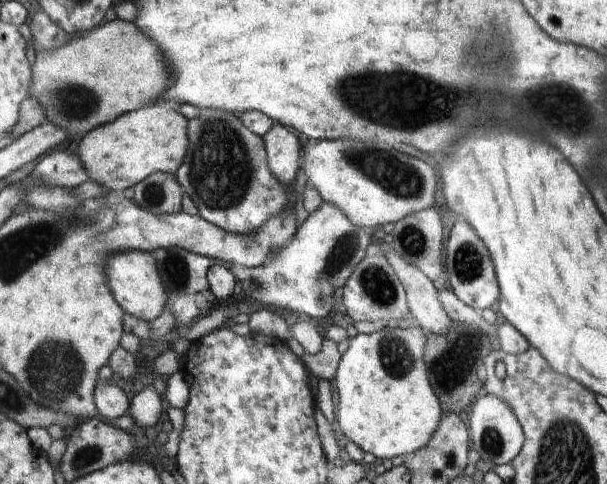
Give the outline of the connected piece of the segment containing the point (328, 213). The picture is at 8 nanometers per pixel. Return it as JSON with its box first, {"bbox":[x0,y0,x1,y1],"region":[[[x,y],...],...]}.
{"bbox":[228,202,370,318],"region":[[[322,202],[322,206],[302,222],[297,235],[278,250],[276,258],[257,267],[240,264],[228,264],[228,267],[235,280],[240,282],[241,294],[248,300],[306,314],[310,318],[322,318],[334,306],[336,288],[345,286],[352,270],[365,258],[366,246],[370,244],[365,229],[348,220],[334,204]]]}

